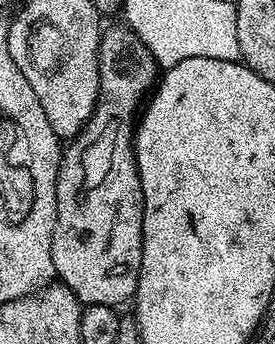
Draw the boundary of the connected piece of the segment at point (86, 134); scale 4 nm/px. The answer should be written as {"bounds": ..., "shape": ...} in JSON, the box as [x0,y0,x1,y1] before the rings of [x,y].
{"bounds":[53,26,157,306],"shape":[[[120,26],[108,32],[106,29],[100,35],[99,100],[89,122],[63,148],[63,161],[57,174],[57,226],[53,226],[55,275],[66,288],[73,290],[83,306],[120,306],[126,300],[128,303],[137,290],[143,253],[143,195],[135,165],[135,125],[137,113],[156,80],[157,65],[153,54],[149,54],[135,32]]]}

